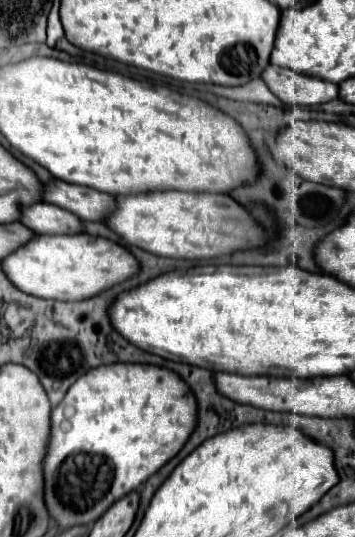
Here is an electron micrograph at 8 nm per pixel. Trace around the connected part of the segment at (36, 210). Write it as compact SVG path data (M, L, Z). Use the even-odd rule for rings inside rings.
M34 203L30 207L20 209L20 223L26 225L34 233L80 233L80 219L56 205L50 203Z

